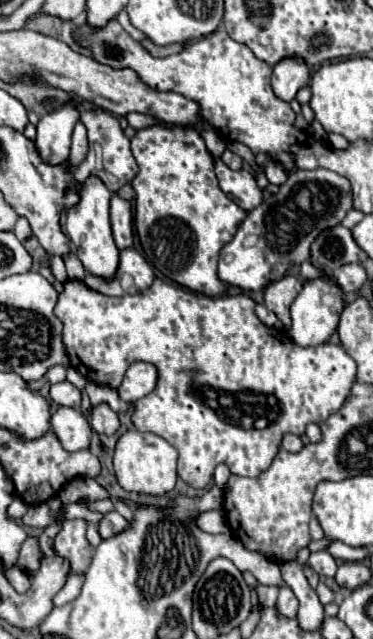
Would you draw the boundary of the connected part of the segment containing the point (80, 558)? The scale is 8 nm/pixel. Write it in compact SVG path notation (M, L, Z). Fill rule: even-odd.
M84 519L64 521L62 531L54 539L56 553L66 557L76 573L86 573L92 559L92 547L86 541L86 527L88 523Z

